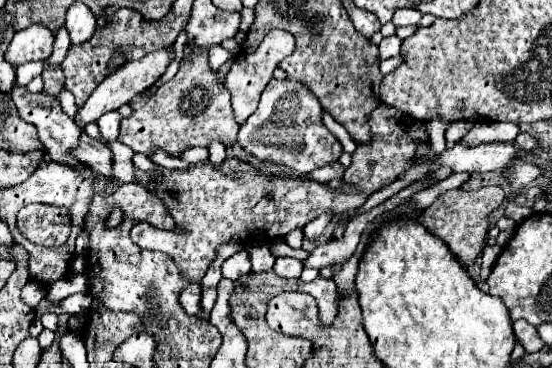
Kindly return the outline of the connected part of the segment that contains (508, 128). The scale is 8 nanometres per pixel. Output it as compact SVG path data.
M476 123L458 143L464 147L476 147L480 143L496 143L496 141L514 141L520 133L514 123Z

